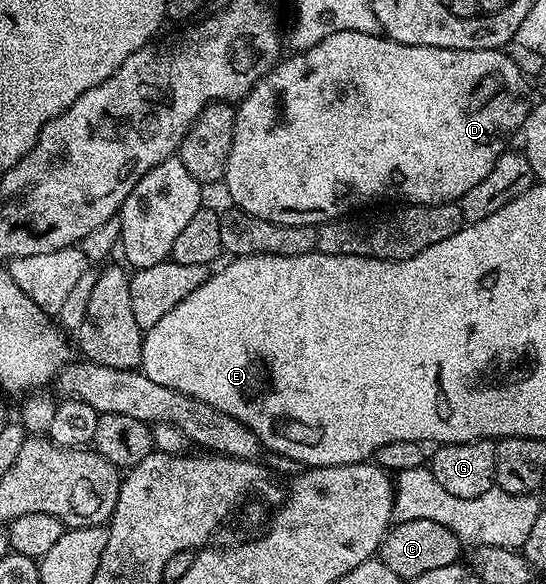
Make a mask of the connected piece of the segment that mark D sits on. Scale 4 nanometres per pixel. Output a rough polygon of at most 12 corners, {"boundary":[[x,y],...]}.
{"boundary":[[332,33],[237,104],[224,188],[313,227],[458,203],[526,121],[505,50]]}

